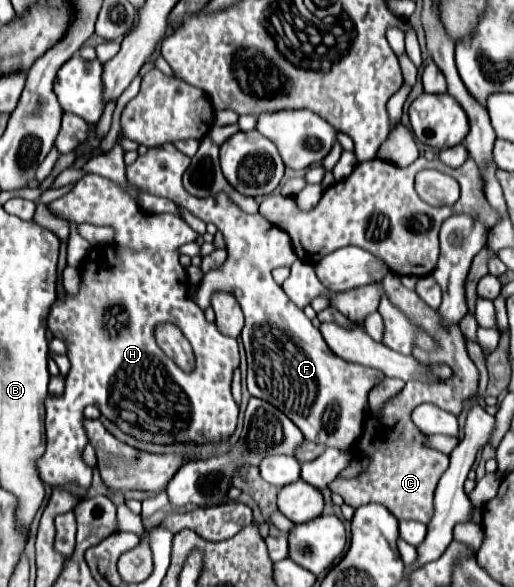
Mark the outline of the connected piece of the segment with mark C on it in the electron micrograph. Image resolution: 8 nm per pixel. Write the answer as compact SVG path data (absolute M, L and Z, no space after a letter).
M388 273L382 279L382 285L390 303L398 307L404 315L408 315L412 325L422 327L426 333L436 337L438 347L434 351L422 351L420 347L414 347L412 355L424 363L448 363L454 369L454 377L436 383L408 381L402 393L384 405L382 417L370 415L366 419L364 433L358 441L358 451L364 459L370 461L370 465L366 467L364 475L356 479L334 479L334 483L330 483L330 489L340 493L344 503L354 509L366 503L382 503L396 519L414 519L420 523L428 523L428 519L432 517L434 489L442 473L448 469L448 457L424 447L424 435L410 421L410 413L420 403L434 403L458 415L462 411L462 403L474 397L478 391L478 371L466 353L464 335L460 327L442 327L438 313L428 307L414 291L406 289L396 273Z

